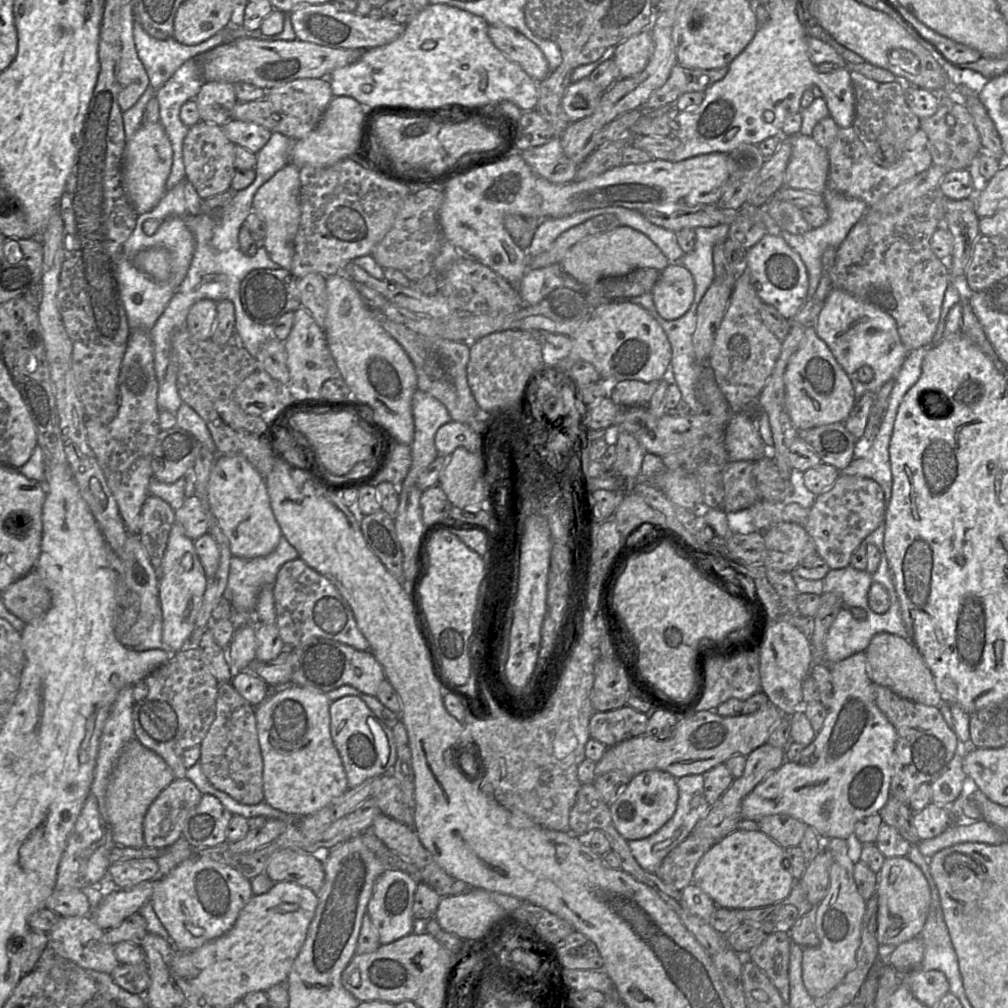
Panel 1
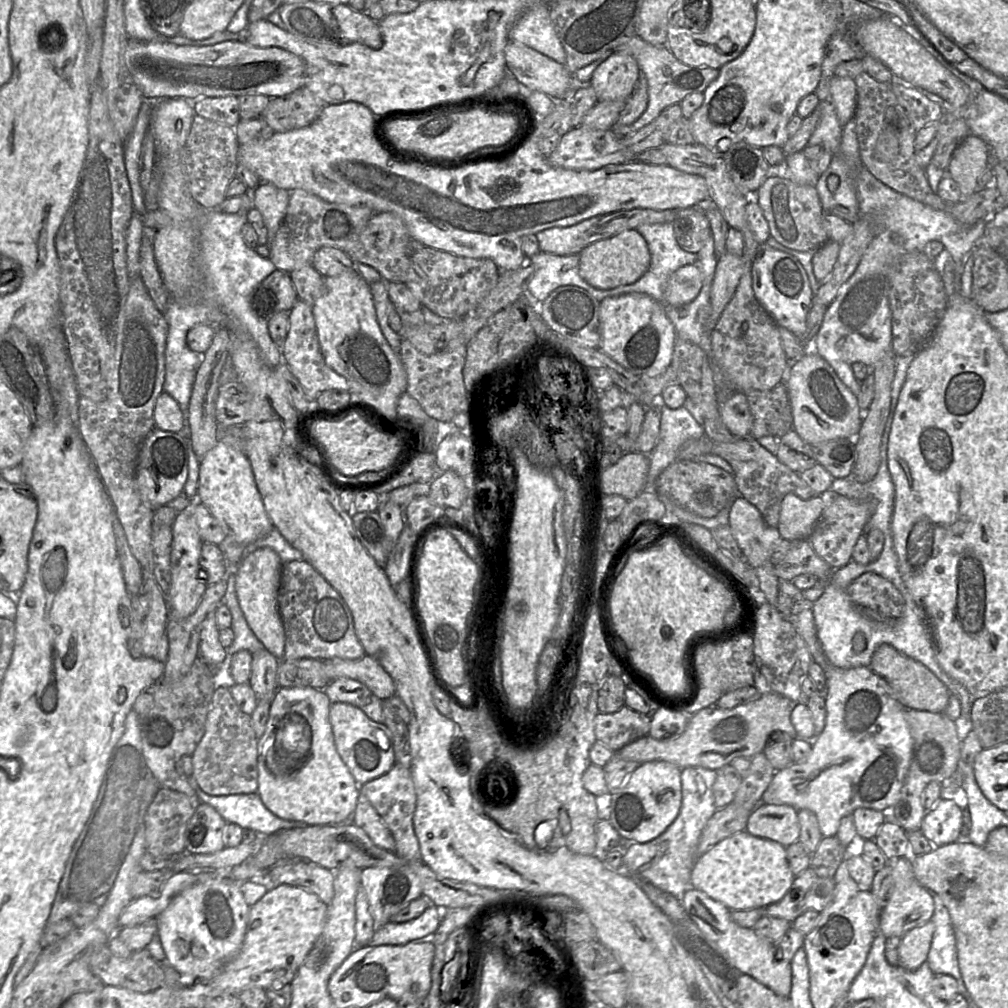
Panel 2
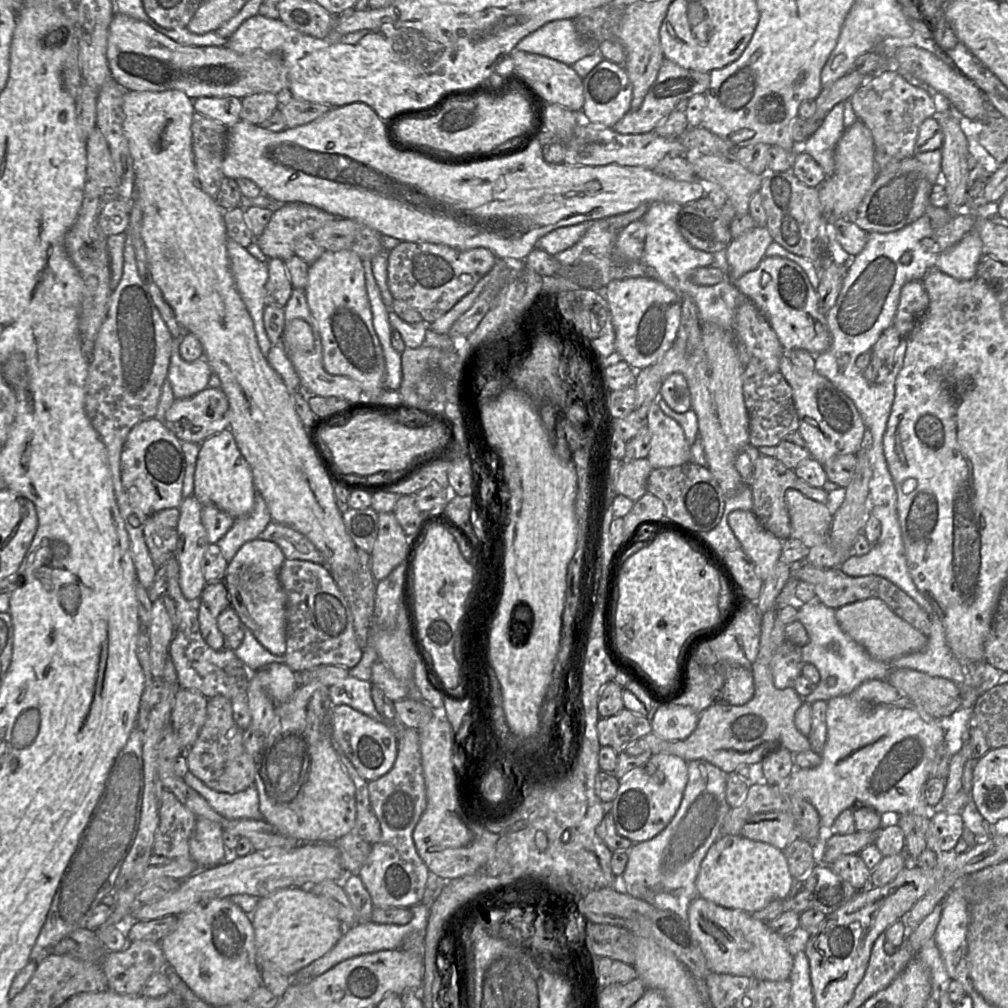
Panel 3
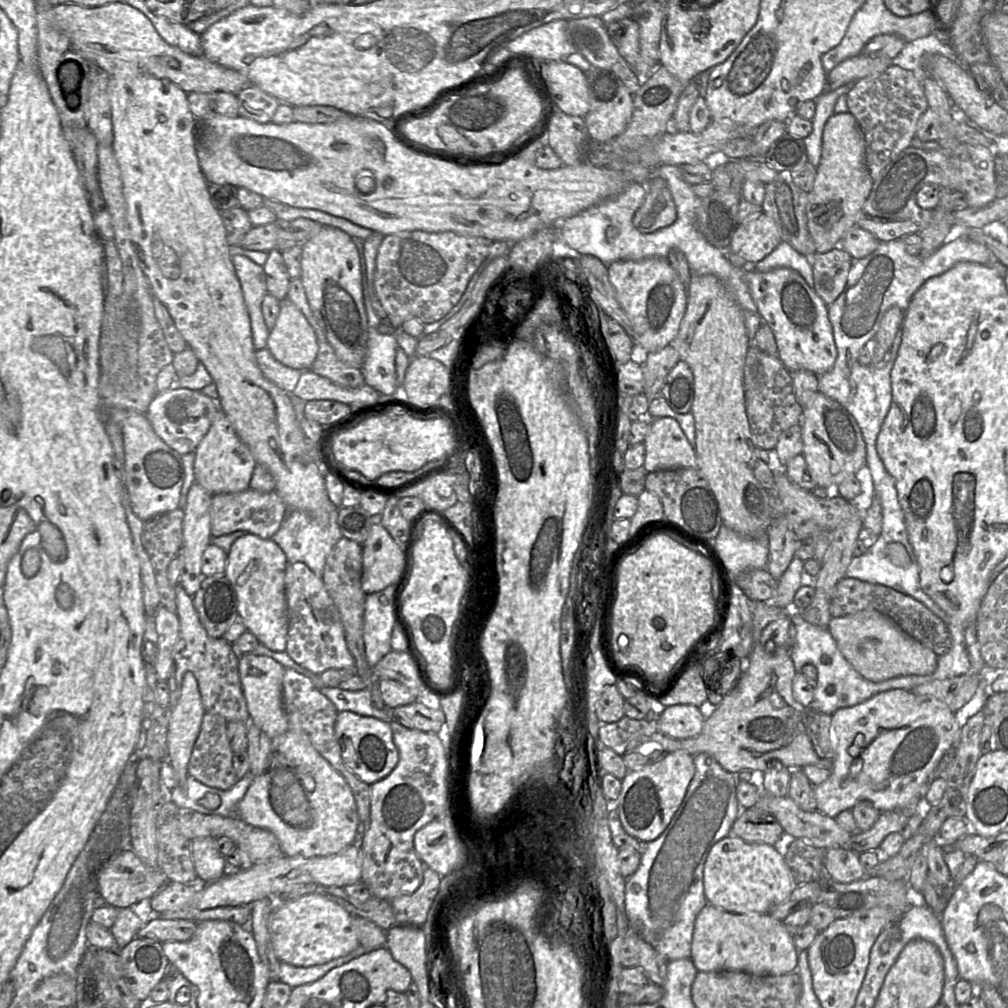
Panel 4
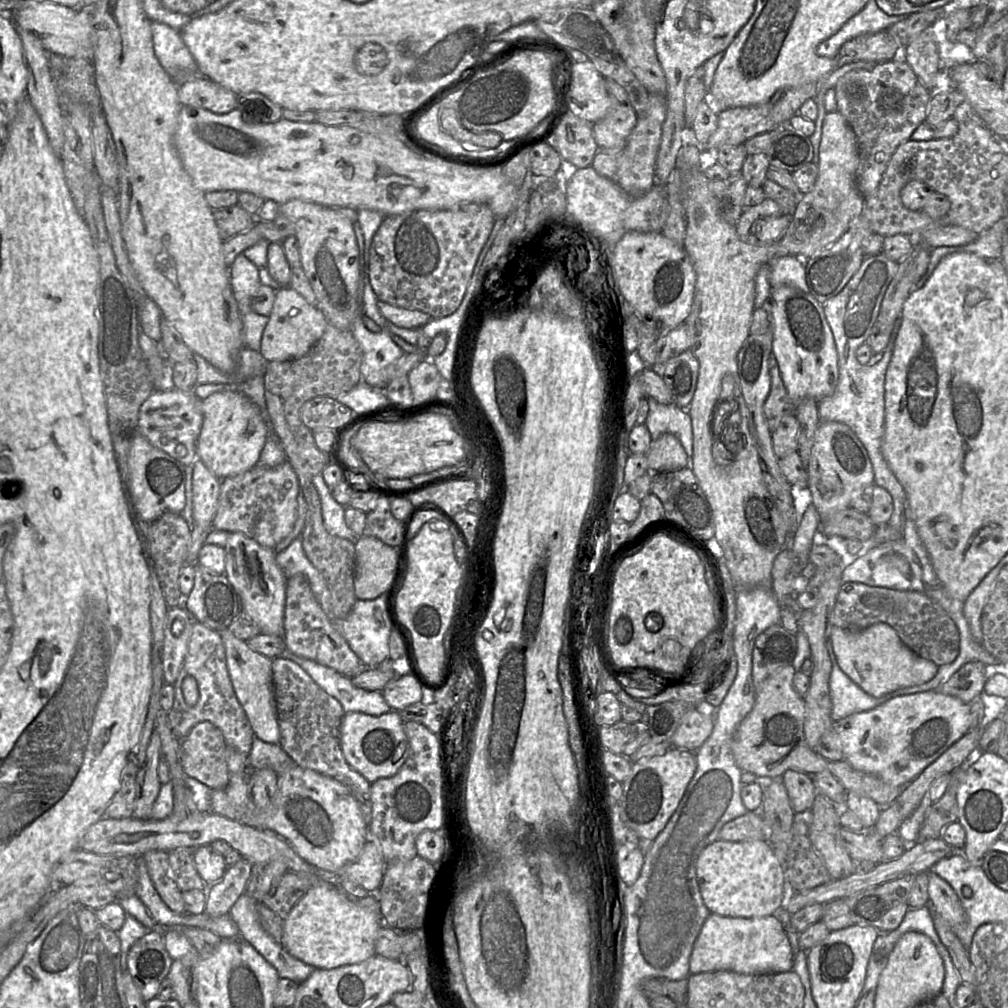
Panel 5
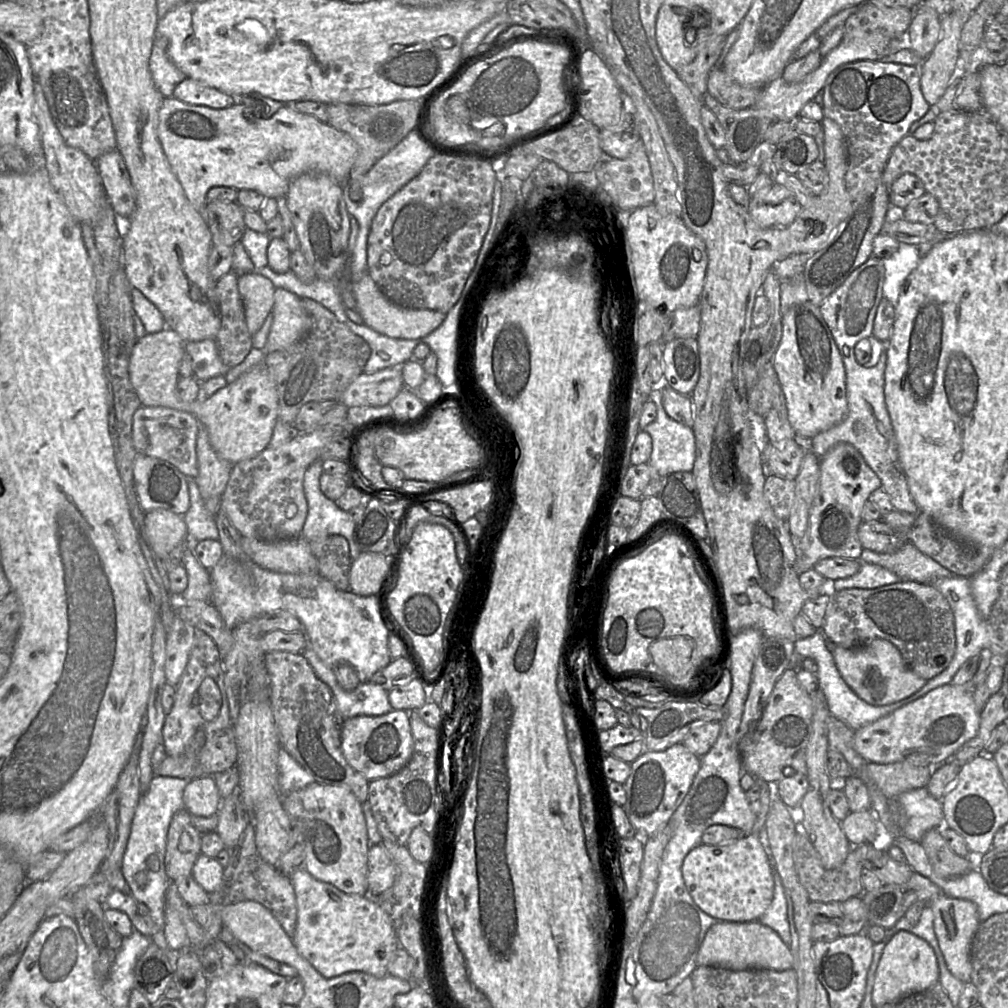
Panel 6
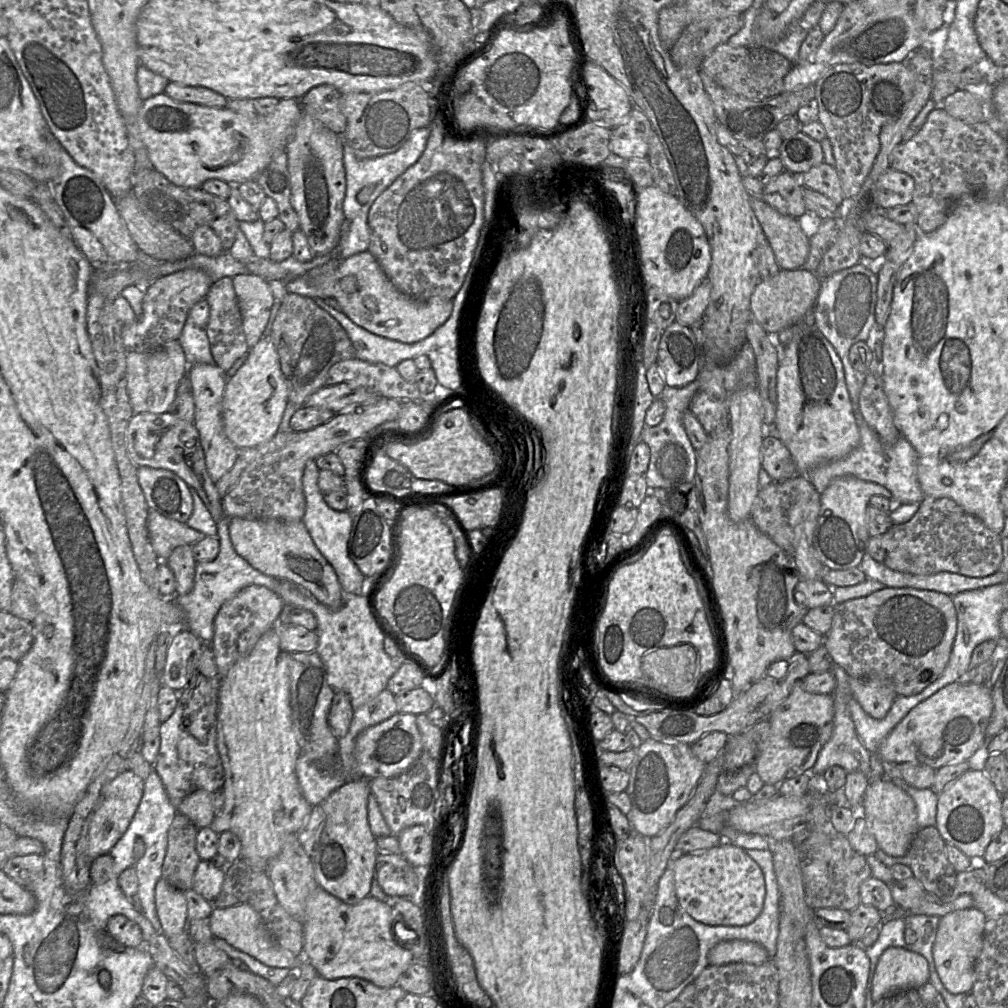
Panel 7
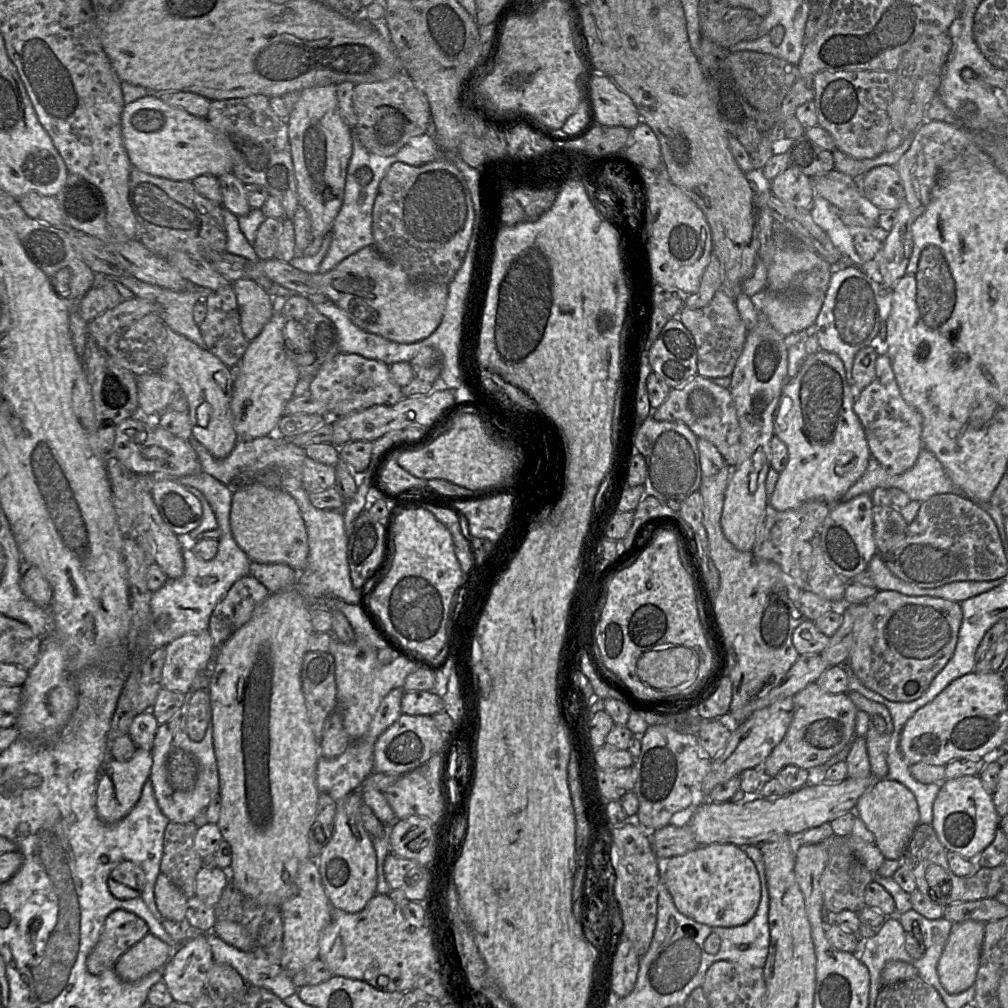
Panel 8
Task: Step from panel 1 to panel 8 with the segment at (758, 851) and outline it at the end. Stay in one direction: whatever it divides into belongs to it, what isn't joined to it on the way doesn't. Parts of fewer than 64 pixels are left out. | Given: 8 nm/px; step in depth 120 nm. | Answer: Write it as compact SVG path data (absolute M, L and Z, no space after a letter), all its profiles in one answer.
M709 844L661 862L664 881L680 913L711 927L736 927L755 915L760 899L758 871L745 851L734 844Z

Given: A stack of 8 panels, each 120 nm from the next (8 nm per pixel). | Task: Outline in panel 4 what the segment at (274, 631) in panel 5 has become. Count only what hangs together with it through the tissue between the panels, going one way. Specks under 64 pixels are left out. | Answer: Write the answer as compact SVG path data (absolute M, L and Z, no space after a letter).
M246 533L236 539L227 554L225 576L234 587L237 612L249 632L268 649L286 650L288 610L285 593L285 573L288 560L282 549L271 539Z

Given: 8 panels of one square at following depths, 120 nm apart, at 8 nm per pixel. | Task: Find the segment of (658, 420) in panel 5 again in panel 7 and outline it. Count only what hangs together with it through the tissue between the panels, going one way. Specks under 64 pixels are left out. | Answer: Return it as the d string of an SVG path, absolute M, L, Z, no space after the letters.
M698 377L692 383L674 388L666 386L662 393L655 398L660 398L665 405L663 420L657 426L646 426L641 432L641 440L650 449L650 460L645 473L647 486L650 488L673 489L683 483L694 483L696 475L696 450L693 448L685 428L682 417L689 410L694 395L699 391Z

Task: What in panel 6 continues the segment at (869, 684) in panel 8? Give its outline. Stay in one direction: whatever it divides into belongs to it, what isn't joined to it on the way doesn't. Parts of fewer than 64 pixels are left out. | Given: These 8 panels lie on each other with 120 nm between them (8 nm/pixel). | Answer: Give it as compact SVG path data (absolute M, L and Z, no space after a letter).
M911 580L874 589L848 588L835 592L827 607L821 631L833 644L844 648L863 647L874 639L887 640L898 648L907 668L925 680L930 680L944 671L956 649L954 614L949 602L932 584Z

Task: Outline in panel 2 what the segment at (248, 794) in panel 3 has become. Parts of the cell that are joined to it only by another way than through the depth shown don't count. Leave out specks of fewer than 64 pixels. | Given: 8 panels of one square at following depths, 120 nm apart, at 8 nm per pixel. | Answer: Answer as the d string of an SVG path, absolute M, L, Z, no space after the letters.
M188 776L187 781L195 790L200 802L212 806L227 823L237 824L242 829L250 829L261 836L268 836L286 829L309 826L301 821L289 821L275 816L265 807L257 792L212 796L202 791L194 776Z

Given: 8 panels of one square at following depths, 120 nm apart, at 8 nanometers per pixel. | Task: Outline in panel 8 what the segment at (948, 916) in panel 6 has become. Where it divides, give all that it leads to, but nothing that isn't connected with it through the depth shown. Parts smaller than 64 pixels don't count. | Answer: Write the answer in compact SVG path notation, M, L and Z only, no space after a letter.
M975 920L954 923L937 965L939 980L948 993L960 994L974 985L985 924Z

